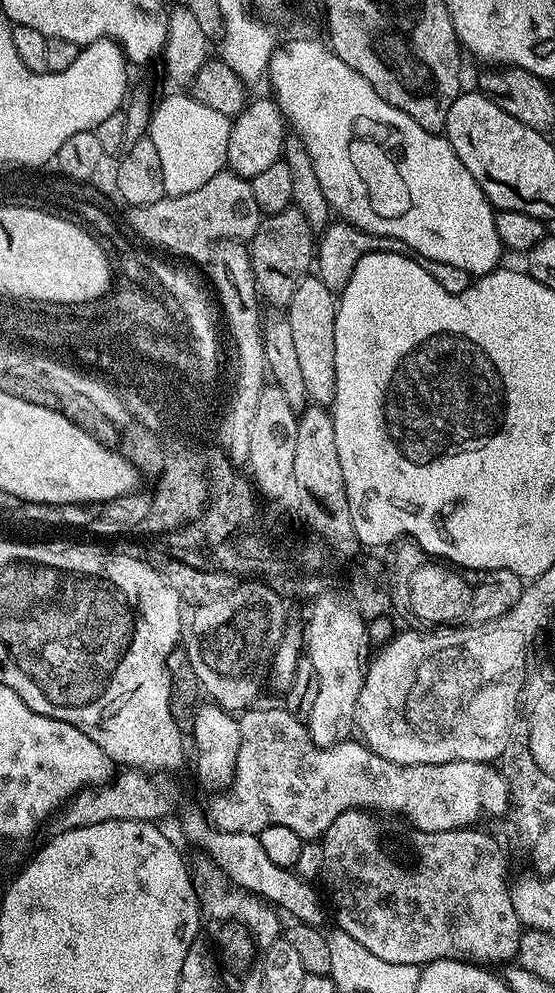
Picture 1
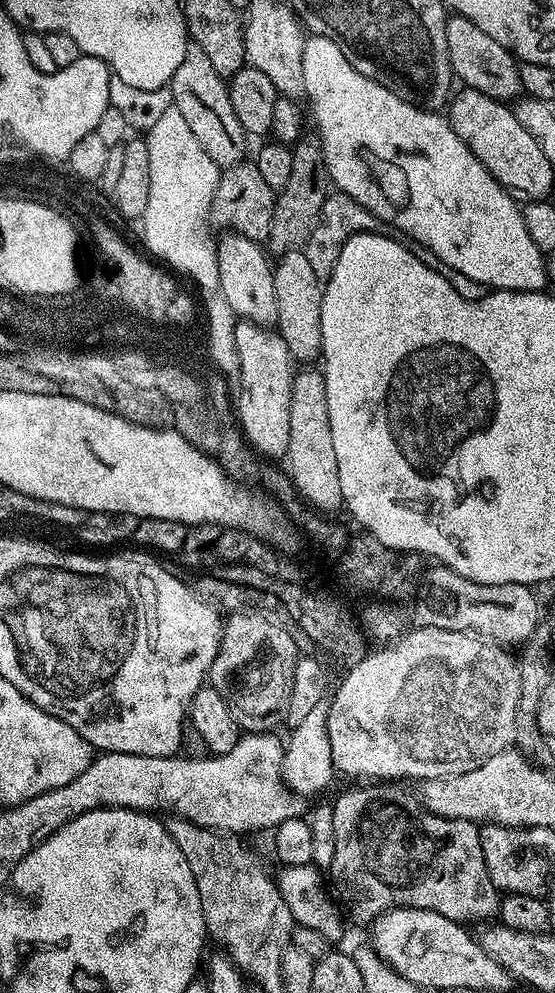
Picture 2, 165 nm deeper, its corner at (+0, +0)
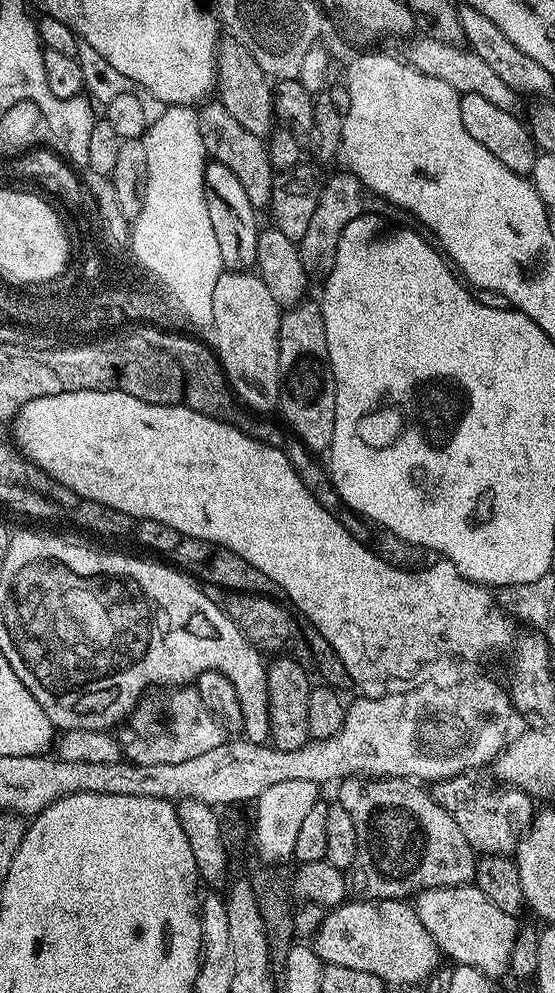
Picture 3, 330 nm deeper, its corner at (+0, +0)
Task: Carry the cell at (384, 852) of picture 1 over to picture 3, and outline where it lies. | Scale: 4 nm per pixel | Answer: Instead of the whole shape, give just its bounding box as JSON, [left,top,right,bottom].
[338,776,478,900]

